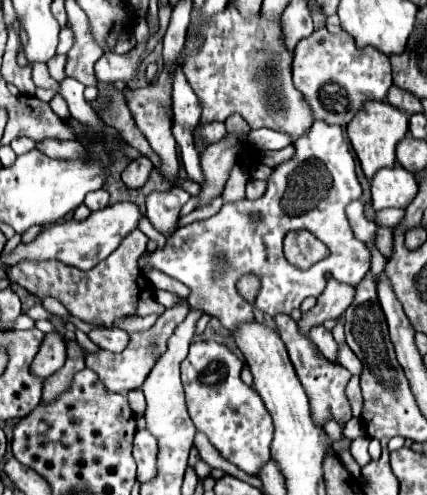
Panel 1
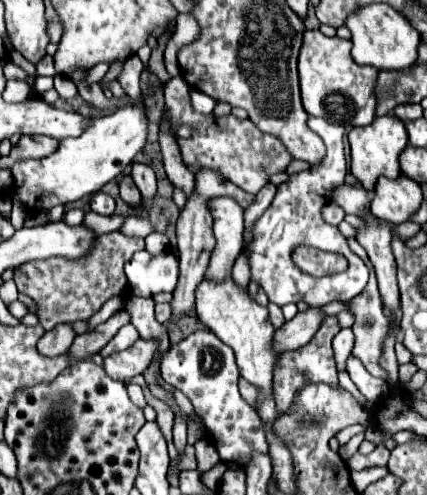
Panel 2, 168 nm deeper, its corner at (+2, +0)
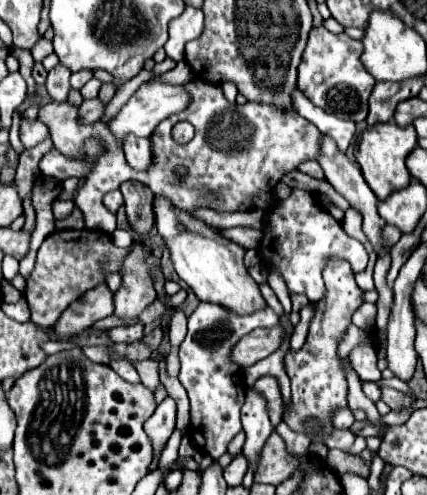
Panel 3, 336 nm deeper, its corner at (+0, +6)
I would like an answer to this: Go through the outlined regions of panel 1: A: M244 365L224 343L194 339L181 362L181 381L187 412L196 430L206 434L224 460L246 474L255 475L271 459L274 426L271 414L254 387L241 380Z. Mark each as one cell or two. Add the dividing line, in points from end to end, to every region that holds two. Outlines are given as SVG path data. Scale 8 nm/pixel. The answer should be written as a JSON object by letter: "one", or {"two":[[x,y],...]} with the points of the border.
{"A":"one"}

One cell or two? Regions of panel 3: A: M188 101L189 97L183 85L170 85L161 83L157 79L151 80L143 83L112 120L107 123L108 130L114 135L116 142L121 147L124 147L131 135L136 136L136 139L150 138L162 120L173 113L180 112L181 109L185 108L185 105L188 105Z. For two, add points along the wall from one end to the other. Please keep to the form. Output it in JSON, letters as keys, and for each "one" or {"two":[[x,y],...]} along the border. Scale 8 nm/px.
{"A":"one"}

